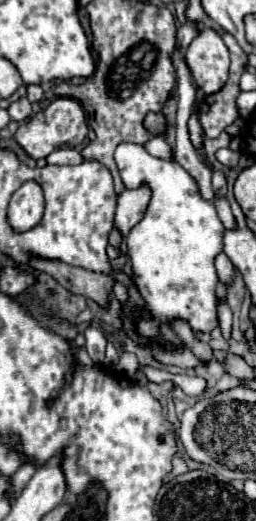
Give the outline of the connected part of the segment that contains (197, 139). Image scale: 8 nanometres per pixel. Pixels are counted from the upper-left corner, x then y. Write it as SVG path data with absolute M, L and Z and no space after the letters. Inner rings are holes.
M192 115L192 131L190 131L190 139L192 139L192 145L194 149L200 149L202 143L204 143L204 131L202 131L202 125L198 121L198 115Z

